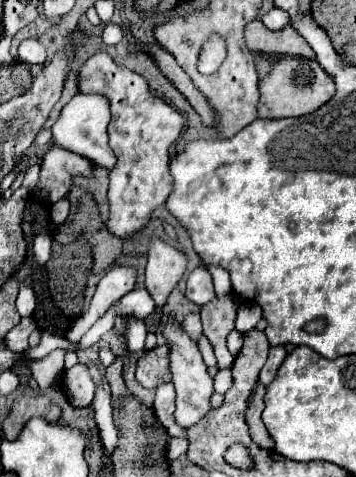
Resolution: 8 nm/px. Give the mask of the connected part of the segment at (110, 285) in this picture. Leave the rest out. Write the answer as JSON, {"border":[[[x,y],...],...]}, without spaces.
{"border":[[[113,267],[107,271],[107,275],[99,281],[97,285],[97,291],[91,299],[91,305],[89,305],[89,311],[75,319],[69,333],[67,333],[67,339],[77,343],[83,333],[87,333],[87,329],[109,309],[111,303],[115,303],[117,299],[121,299],[123,295],[127,295],[135,285],[135,269],[133,267]]]}

